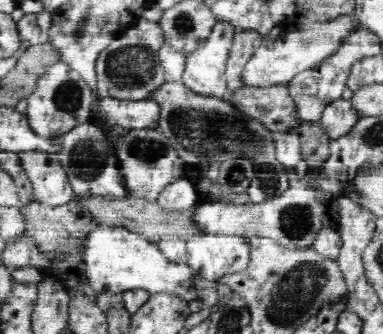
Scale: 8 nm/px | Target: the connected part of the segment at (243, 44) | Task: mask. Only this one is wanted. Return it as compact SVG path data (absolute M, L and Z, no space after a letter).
M238 31L232 36L225 59L225 77L229 82L230 92L241 87L240 83L238 83L238 75L243 65L260 47L262 40L263 38L253 31Z

